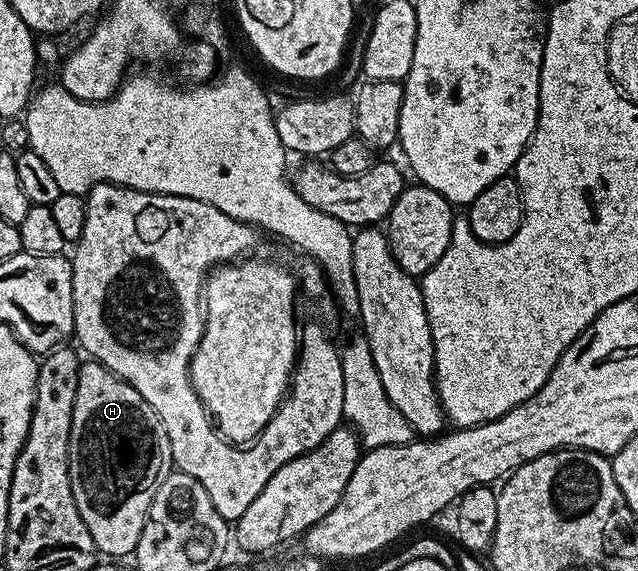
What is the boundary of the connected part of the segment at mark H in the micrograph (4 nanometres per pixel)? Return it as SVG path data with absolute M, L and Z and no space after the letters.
M93 360L83 361L78 368L76 400L72 408L72 428L68 444L68 468L76 508L88 532L92 532L92 540L99 551L103 555L133 555L138 549L148 508L160 484L164 484L164 480L175 469L172 444L152 404L148 404L148 400L144 400L144 396L140 396L140 392L136 392L132 384L123 382L107 366Z

